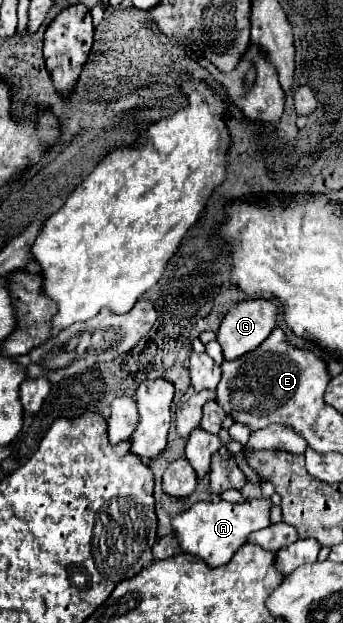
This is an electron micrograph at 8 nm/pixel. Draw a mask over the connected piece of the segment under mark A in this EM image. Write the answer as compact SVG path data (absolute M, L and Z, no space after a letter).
M258 498L246 500L244 504L230 504L226 500L198 502L172 518L172 532L182 552L202 558L210 568L218 568L226 564L242 544L246 544L248 534L270 526L268 516L270 516L268 502Z

